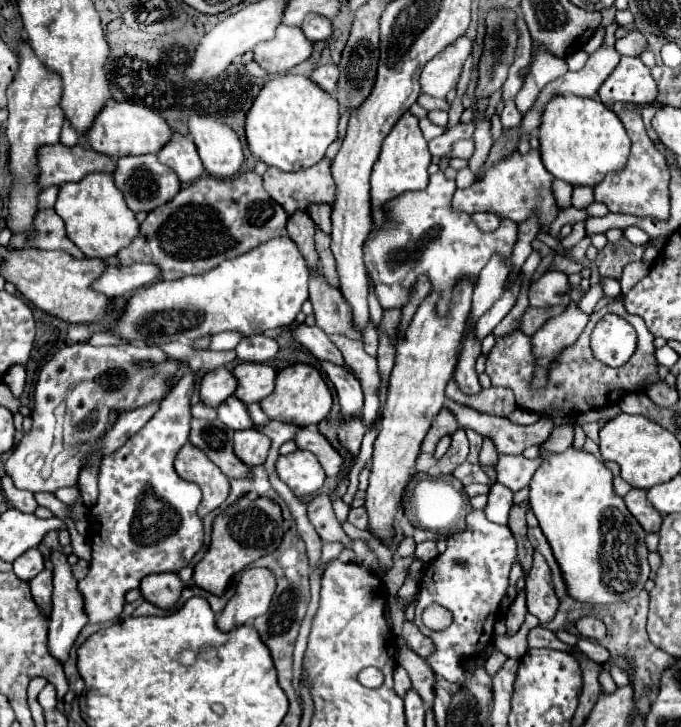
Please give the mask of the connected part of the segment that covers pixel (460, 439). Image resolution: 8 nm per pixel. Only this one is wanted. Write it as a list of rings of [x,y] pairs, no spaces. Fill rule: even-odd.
[[[458,429],[454,435],[452,435],[452,445],[450,449],[444,453],[442,459],[438,459],[438,463],[428,471],[430,477],[438,477],[440,473],[446,475],[446,473],[452,473],[460,463],[464,463],[468,455],[468,439],[466,439],[466,433],[462,429]]]

